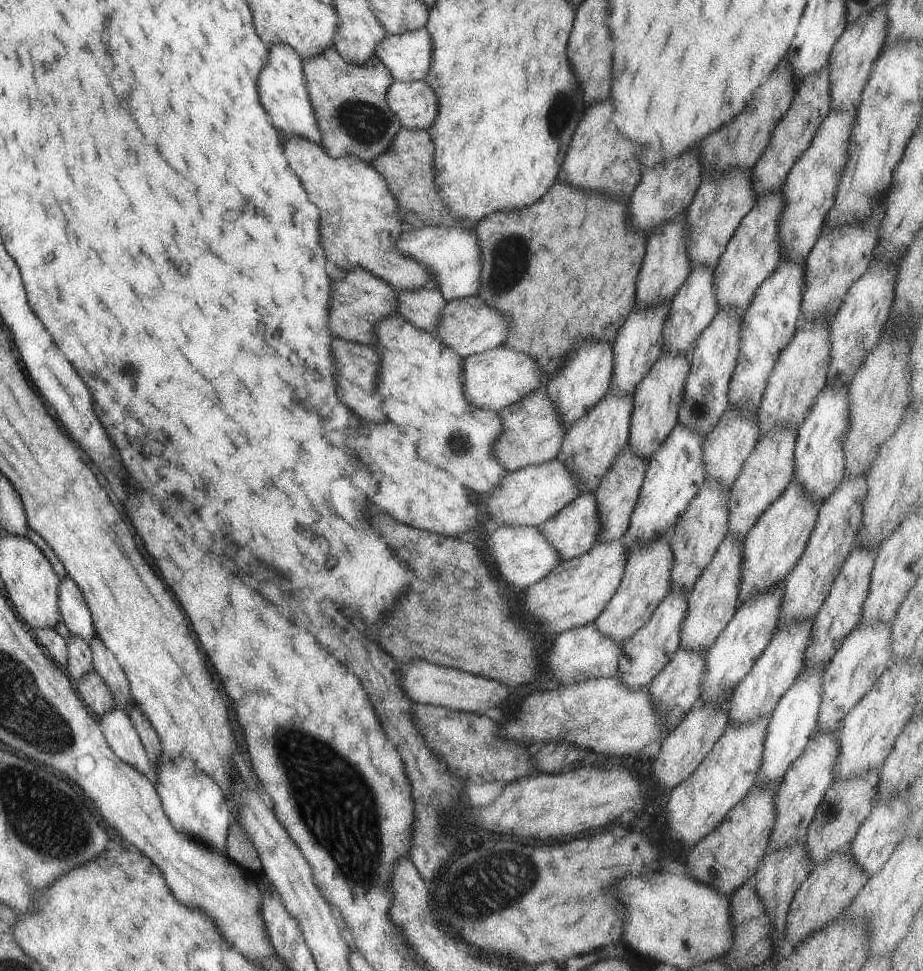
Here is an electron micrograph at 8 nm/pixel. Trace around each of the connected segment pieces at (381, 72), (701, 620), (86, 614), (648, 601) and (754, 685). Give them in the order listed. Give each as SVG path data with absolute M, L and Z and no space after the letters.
M331 46L317 56L304 58L301 60L301 66L307 94L320 132L320 144L325 148L325 152L331 158L341 154L353 155L366 163L380 155L389 146L393 135L400 127L398 118L386 103L387 89L394 80L383 63L373 55L361 66L353 66L345 62Z
M726 534L719 543L711 562L693 583L686 597L687 608L680 624L679 647L682 649L705 653L733 616L738 595L743 540L744 538L739 541L732 535Z
M67 574L60 578L57 598L60 617L69 634L80 636L89 644L96 634L92 616L81 591Z
M669 534L661 535L655 541L642 547L638 543L629 549L624 571L613 596L593 621L596 629L616 643L625 644L633 633L641 628L653 614L655 607L670 590L669 573L672 565L672 552L668 545Z
M801 619L789 627L779 628L769 644L755 659L751 670L737 683L728 700L728 724L746 723L757 717L769 717L780 696L793 684L802 670L804 648L809 642L813 619Z

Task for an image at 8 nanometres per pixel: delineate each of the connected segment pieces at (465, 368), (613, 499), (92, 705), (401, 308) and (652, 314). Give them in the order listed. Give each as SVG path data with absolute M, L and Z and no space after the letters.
M503 344L465 357L462 362L461 376L464 399L474 407L494 411L505 408L527 393L538 390L543 380L543 372L529 355Z
M627 446L617 453L609 470L601 477L597 488L594 490L596 498L596 511L600 523L600 533L595 544L620 539L629 524L629 515L635 506L639 487L643 482L646 471L645 459L631 452Z
M89 671L86 677L75 682L74 687L82 703L95 717L100 717L115 706L107 685L95 671Z
M423 285L414 291L398 291L397 314L409 321L415 328L434 335L441 309L446 300L434 286Z
M669 303L649 309L635 309L626 316L612 342L612 371L610 390L622 395L631 395L638 382L647 374L650 366L662 352L662 324L669 310Z

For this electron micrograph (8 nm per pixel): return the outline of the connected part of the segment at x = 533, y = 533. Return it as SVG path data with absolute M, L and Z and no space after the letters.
M501 525L486 535L486 543L499 574L497 578L517 591L537 582L561 562L556 550L537 527Z

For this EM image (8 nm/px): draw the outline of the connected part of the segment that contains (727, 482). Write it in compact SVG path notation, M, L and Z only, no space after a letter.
M732 405L723 411L718 418L717 424L702 438L702 461L704 464L704 478L714 481L721 487L729 489L737 478L737 473L742 467L743 461L753 450L758 441L758 426L756 423L756 412L746 413L743 417L734 410Z

